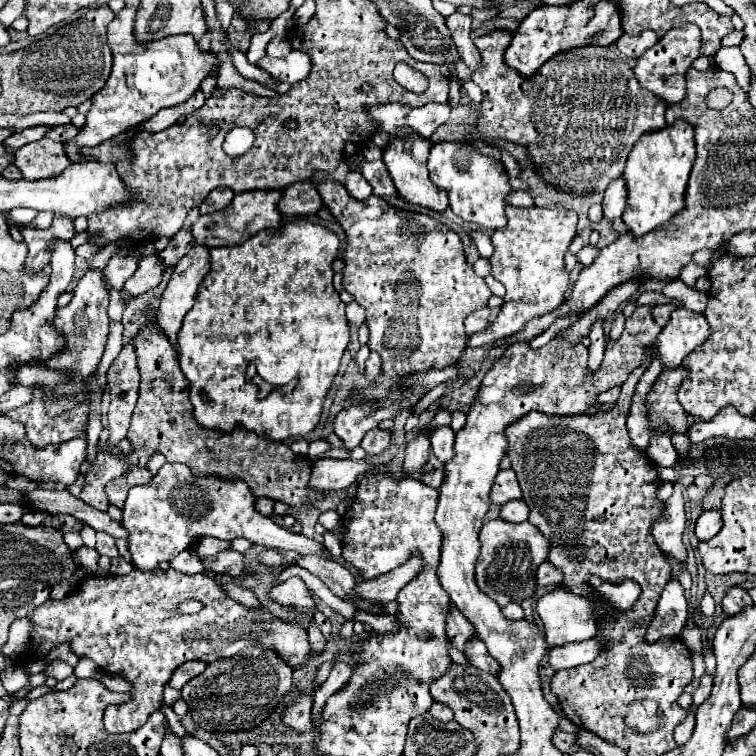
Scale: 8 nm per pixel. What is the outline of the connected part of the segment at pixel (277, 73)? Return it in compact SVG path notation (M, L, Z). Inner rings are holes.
M292 50L284 58L264 56L264 58L258 60L258 66L262 70L270 72L280 82L296 84L296 82L304 80L310 74L310 70L312 70L312 58L310 58L310 54L306 54L302 50Z

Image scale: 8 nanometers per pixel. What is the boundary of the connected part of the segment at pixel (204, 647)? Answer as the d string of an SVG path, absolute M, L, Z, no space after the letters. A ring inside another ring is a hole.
M156 568L150 574L132 570L126 576L88 576L80 592L68 594L60 602L48 600L28 618L34 622L32 656L66 642L76 656L90 658L100 670L122 674L134 684L128 704L110 704L104 710L104 728L112 734L134 732L144 726L148 716L160 708L164 684L188 660L226 660L246 646L258 646L274 650L294 670L308 662L304 624L284 622L266 608L242 606L204 572L186 576L174 568ZM186 600L200 600L204 608L198 614L182 614L178 608Z

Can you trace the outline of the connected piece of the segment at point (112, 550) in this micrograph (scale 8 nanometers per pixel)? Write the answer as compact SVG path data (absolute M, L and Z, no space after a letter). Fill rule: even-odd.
M96 532L96 550L104 556L110 556L110 558L116 558L118 556L118 550L116 550L116 544L114 544L114 538L106 532Z

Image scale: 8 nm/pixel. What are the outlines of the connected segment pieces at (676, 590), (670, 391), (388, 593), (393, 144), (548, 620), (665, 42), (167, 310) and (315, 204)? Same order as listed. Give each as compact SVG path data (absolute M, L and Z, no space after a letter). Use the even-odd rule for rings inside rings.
M670 578L664 586L654 620L650 622L650 630L646 632L646 640L654 642L662 636L678 636L688 620L688 604L684 598L684 588L678 578Z
M680 364L676 368L666 368L656 380L648 400L654 426L666 422L674 432L686 432L690 414L678 402L678 388L686 376L690 376L690 370Z
M412 554L402 566L390 570L388 574L382 574L374 580L364 580L358 584L358 596L364 600L374 600L374 602L392 602L396 600L398 592L414 580L422 572L422 556Z
M408 134L408 136L390 136L388 144L384 146L384 164L398 188L398 194L418 206L430 208L434 212L444 212L448 208L448 196L446 190L438 188L430 176L428 176L428 168L426 168L426 160L428 160L428 152L430 152L432 142L428 138L422 138L418 134Z
M556 588L542 596L536 610L544 624L548 646L564 646L580 640L588 640L596 634L596 622L588 600Z
M684 24L684 26L672 28L636 60L634 74L642 84L642 88L654 92L666 104L674 104L684 98L684 92L686 92L684 76L692 66L692 62L700 56L700 48L702 48L702 38L700 38L700 28L696 24Z
M196 244L196 246L176 264L174 274L172 274L172 278L170 278L164 294L162 294L162 302L160 302L160 308L158 308L158 314L156 314L156 328L158 328L158 332L162 332L162 334L168 338L168 342L174 346L176 356L180 354L180 350L178 350L178 332L180 332L180 328L182 328L182 320L184 320L186 312L194 306L194 300L196 300L196 296L198 296L198 288L200 288L200 284L202 284L202 280L204 280L204 276L206 276L208 270L210 270L210 264L208 264L208 248Z
M298 182L290 184L290 188L282 192L282 204L278 204L278 208L284 214L306 216L320 212L324 208L324 200L310 182Z

